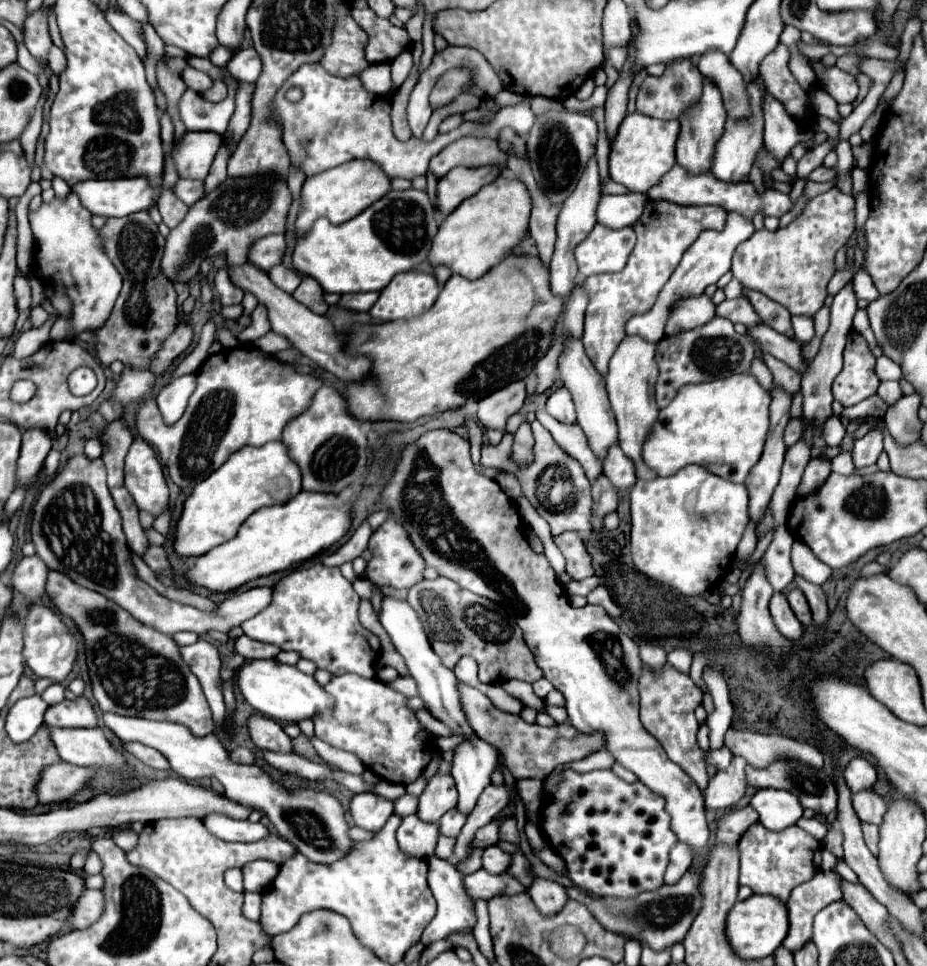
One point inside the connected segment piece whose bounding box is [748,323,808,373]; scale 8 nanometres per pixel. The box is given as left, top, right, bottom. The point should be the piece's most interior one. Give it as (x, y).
(778, 346)

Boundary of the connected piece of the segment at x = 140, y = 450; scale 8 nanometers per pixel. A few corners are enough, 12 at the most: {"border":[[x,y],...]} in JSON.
{"border":[[134,439],[124,475],[138,509],[154,517],[170,491],[152,447]]}

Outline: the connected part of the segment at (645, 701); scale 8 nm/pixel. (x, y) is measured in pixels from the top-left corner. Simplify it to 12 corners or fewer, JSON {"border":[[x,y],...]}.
{"border":[[670,665],[640,677],[640,721],[706,791],[702,691]]}

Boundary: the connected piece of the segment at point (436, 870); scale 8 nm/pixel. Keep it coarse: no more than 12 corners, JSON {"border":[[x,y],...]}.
{"border":[[428,859],[438,913],[422,933],[430,945],[472,929],[474,901],[450,861]]}

